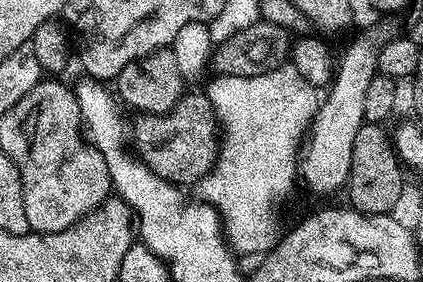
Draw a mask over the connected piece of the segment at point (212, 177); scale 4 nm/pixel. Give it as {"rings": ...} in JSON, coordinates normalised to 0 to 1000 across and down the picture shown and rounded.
{"rings":[[[678,223],[652,245],[631,245],[624,259],[610,259],[603,273],[520,273],[508,270],[506,291],[482,316],[489,344],[496,348],[506,404],[515,415],[520,447],[520,511],[515,518],[515,560],[506,571],[506,585],[496,610],[478,631],[473,645],[475,709],[499,727],[515,752],[515,773],[525,780],[527,830],[551,894],[570,904],[570,897],[610,897],[608,904],[626,904],[648,879],[652,865],[652,837],[648,840],[648,809],[657,798],[657,738],[667,727],[667,709],[683,691],[695,670],[695,638],[709,628],[709,532],[716,525],[719,504],[726,496],[733,450],[742,436],[742,411],[752,404],[757,369],[757,330],[745,305],[728,294],[728,280],[719,280],[719,266],[709,266],[709,252],[695,245],[693,227]]]}

